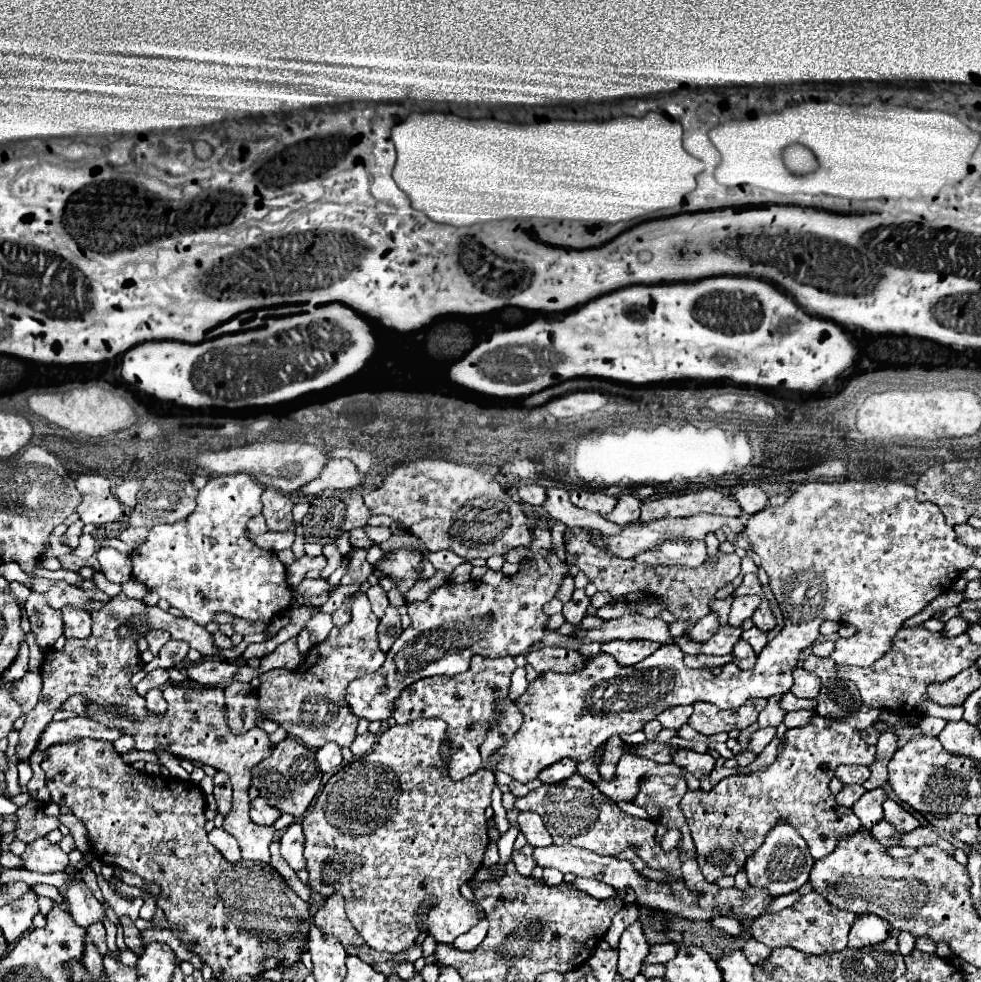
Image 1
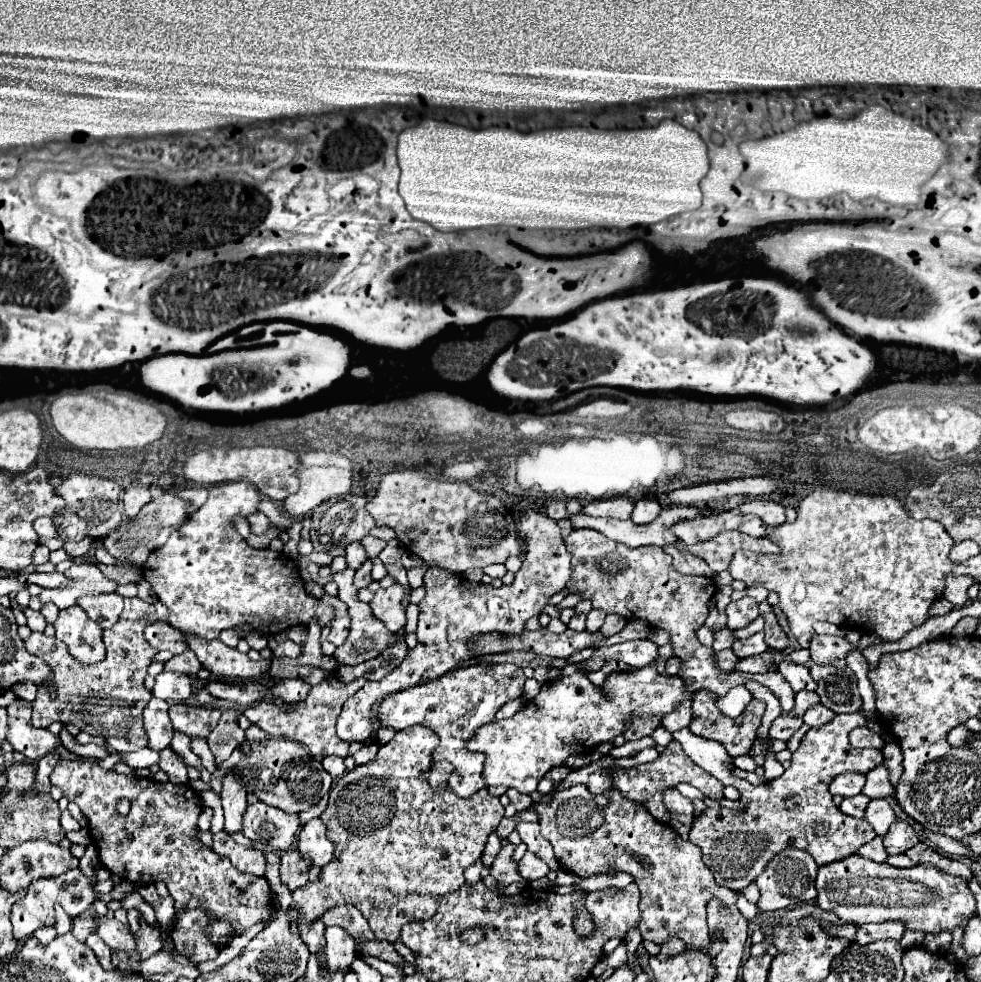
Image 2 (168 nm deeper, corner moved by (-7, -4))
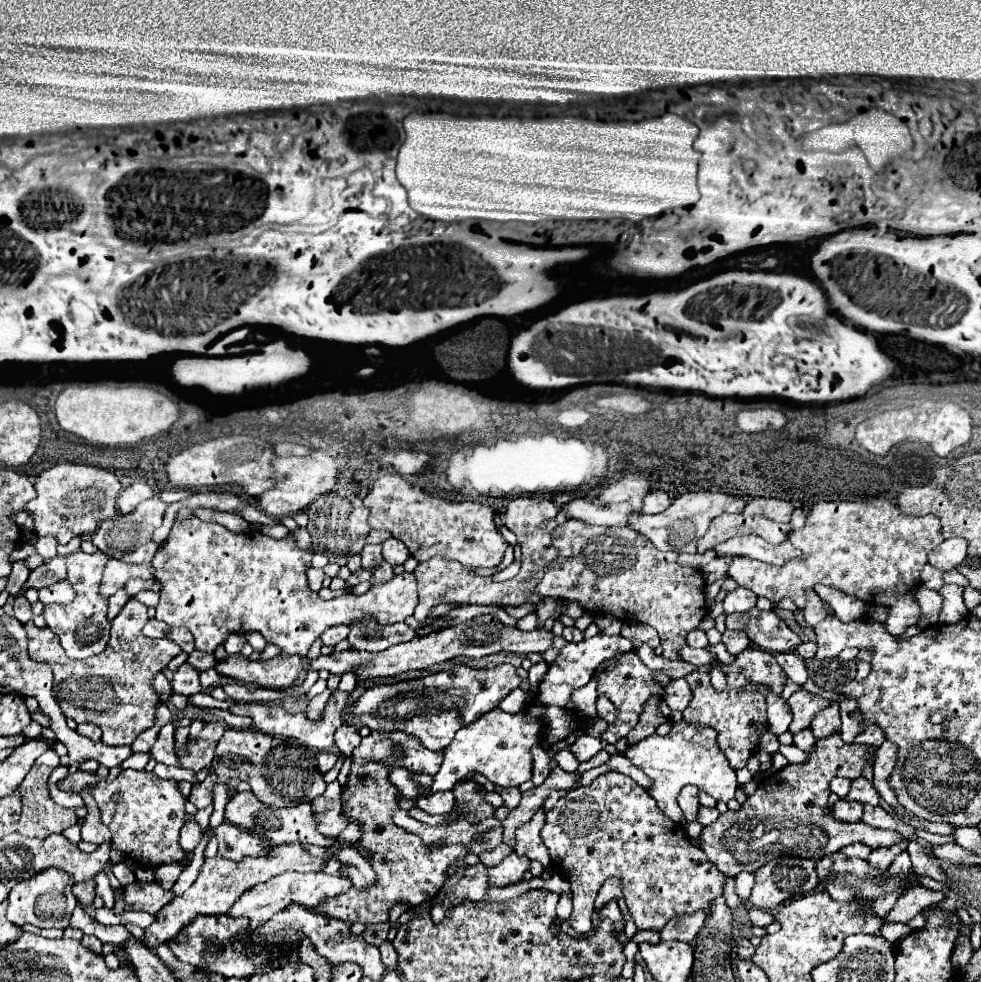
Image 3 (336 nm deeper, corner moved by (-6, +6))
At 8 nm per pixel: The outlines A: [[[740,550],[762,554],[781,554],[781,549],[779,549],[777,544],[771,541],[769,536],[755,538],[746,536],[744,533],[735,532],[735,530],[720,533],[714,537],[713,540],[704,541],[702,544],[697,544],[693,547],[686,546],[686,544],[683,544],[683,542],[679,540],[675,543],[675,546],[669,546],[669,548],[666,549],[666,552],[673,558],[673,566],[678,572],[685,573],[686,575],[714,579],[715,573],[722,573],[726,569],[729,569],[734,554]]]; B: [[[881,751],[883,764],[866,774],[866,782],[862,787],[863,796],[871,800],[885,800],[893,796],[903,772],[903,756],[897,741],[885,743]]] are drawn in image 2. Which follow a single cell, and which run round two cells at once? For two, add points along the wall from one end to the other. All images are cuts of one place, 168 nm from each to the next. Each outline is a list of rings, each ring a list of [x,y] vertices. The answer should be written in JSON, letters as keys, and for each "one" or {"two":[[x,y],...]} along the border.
{"A":{"two":[[675,545],[680,550],[692,552],[699,556],[714,574]]},"B":{"two":[[883,763],[887,768],[889,782],[894,788]]}}

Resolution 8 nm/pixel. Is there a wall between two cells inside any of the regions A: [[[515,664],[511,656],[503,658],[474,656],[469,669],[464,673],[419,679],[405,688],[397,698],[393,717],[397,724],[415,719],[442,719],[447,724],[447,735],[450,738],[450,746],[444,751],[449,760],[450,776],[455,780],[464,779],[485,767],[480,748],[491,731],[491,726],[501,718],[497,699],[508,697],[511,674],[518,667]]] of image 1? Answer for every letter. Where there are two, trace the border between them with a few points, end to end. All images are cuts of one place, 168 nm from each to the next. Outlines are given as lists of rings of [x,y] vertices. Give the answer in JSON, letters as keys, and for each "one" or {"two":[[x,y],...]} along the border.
{"A":"one"}

